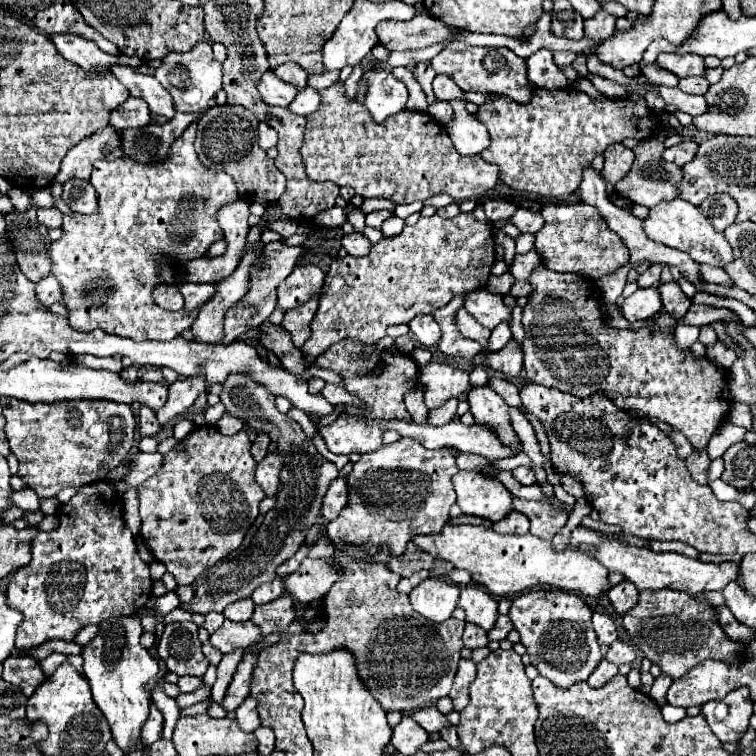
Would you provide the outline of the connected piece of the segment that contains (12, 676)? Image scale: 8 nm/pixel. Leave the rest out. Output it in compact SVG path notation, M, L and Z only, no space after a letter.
M26 655L26 657L8 657L4 661L2 679L12 685L18 685L22 689L22 693L26 697L30 697L34 693L34 689L46 679L46 675L44 675L42 667L38 665L38 661Z

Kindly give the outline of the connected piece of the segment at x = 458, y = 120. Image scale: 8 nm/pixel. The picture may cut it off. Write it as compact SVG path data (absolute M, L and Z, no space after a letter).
M452 99L450 105L454 107L454 121L446 125L446 131L460 155L478 155L486 147L490 147L486 127L464 109L462 99Z

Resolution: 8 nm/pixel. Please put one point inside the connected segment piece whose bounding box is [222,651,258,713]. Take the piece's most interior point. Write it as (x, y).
(239, 689)

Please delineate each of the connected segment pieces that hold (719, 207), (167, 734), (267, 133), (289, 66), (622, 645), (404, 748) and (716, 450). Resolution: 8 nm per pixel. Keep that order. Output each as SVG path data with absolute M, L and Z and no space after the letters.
M712 195L700 205L700 209L712 221L716 231L724 231L738 213L738 205L730 195Z
M160 679L160 683L156 685L156 689L154 689L154 693L152 693L152 701L154 701L154 705L162 711L162 715L164 715L164 735L162 735L162 739L172 739L172 731L174 731L174 725L176 725L176 719L180 717L180 709L178 709L178 705L176 705L176 701L172 699L172 697L168 697L162 689L160 689L160 685L164 683L164 679Z
M260 123L260 135L258 135L258 145L264 149L264 151L268 151L270 147L274 147L276 145L276 139L278 139L278 135L276 135L276 131L268 125L268 123Z
M284 63L280 65L276 71L274 71L282 81L286 83L292 83L296 87L296 91L302 91L306 87L306 79L308 79L308 73L296 65L296 63Z
M616 639L612 645L610 645L610 651L606 655L606 659L610 663L616 663L616 665L622 665L622 663L632 663L636 659L636 649L622 641L622 639Z
M404 715L402 721L392 729L390 743L402 755L414 755L420 749L420 745L424 745L426 741L428 741L428 733L408 715Z
M724 423L724 425L712 435L712 439L710 439L708 447L706 447L708 455L710 455L712 459L722 457L724 451L726 451L730 445L734 445L734 443L738 443L738 441L744 439L744 433L746 433L744 429L732 425L732 423Z

